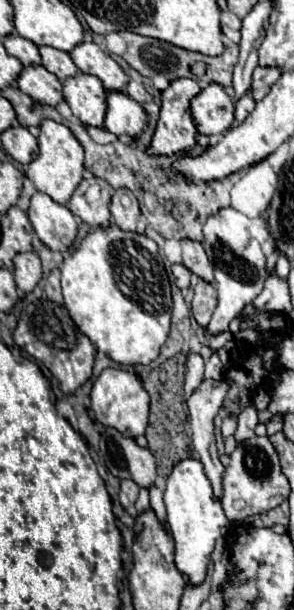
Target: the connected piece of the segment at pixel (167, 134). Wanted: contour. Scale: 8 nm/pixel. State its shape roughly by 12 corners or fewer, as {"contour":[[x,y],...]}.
{"contour":[[178,78],[162,92],[150,154],[196,144],[190,100],[202,88]]}

